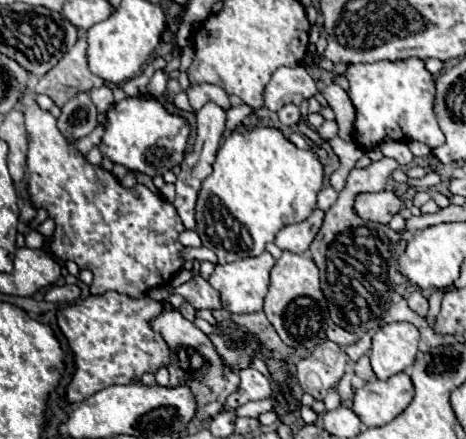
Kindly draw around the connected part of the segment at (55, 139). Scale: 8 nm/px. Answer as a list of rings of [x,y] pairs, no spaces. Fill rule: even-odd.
[[[28,90],[22,96],[22,110],[26,116],[28,138],[32,138],[28,144],[28,200],[36,210],[44,208],[56,222],[56,230],[50,240],[50,252],[64,262],[74,260],[80,268],[90,270],[94,274],[94,282],[90,286],[94,296],[114,290],[130,298],[142,298],[150,288],[166,286],[184,266],[184,246],[178,242],[178,236],[186,228],[182,220],[178,222],[176,208],[166,198],[156,196],[144,184],[124,188],[112,172],[90,164],[86,156],[60,134],[56,128],[56,118],[50,112],[38,108],[34,94]]]

